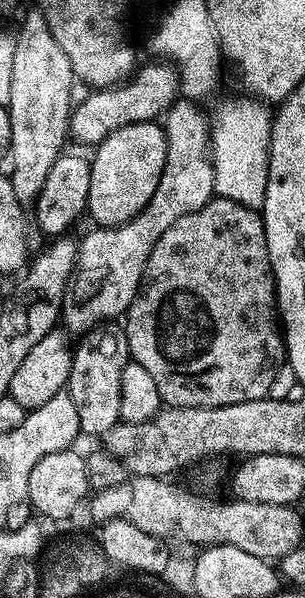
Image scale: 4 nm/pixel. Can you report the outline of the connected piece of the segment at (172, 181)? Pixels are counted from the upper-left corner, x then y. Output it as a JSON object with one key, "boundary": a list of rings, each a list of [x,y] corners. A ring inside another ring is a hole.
{"boundary":[[[179,100],[170,105],[169,110],[164,115],[164,129],[166,131],[166,143],[168,144],[168,152],[166,153],[166,163],[164,164],[164,172],[160,172],[160,184],[156,184],[156,192],[152,196],[152,200],[148,200],[148,204],[135,216],[132,220],[128,220],[119,226],[103,226],[101,228],[91,229],[91,234],[86,234],[77,243],[78,254],[75,256],[74,270],[71,272],[69,280],[67,280],[66,291],[63,294],[62,310],[60,322],[63,327],[71,335],[81,336],[88,333],[94,326],[100,326],[103,322],[118,320],[125,315],[130,309],[132,300],[138,294],[138,289],[142,283],[142,277],[146,274],[146,261],[152,252],[152,248],[156,244],[156,240],[160,240],[160,236],[164,236],[164,232],[168,232],[168,228],[172,224],[176,224],[176,220],[180,220],[180,216],[188,216],[188,212],[196,212],[200,208],[204,208],[204,204],[208,204],[210,199],[215,197],[214,193],[214,164],[210,156],[210,127],[212,125],[208,114],[201,110],[199,103],[194,100]]]}

